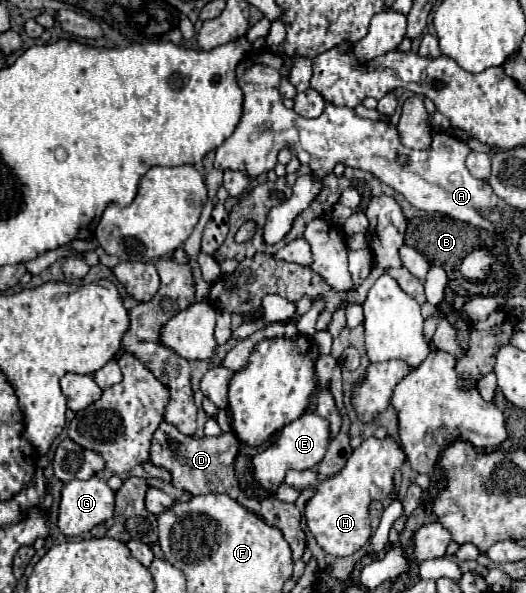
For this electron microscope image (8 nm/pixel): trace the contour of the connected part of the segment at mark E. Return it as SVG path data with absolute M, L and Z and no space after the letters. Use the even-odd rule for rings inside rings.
M305 412L301 418L293 420L291 424L287 424L281 430L275 444L271 444L267 450L263 450L261 454L257 454L253 458L253 476L263 488L267 488L269 492L275 492L285 478L285 470L289 470L289 468L309 470L309 468L317 466L323 460L329 442L331 442L329 420L321 418L315 412Z

